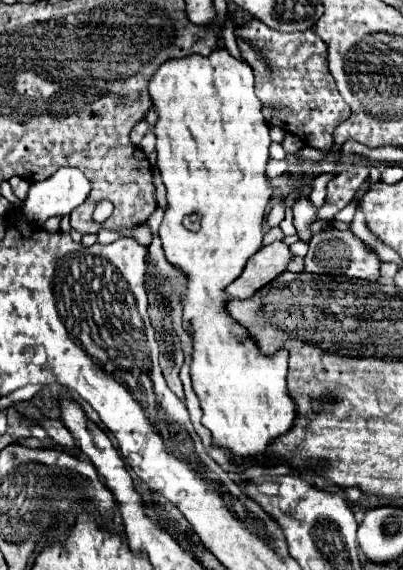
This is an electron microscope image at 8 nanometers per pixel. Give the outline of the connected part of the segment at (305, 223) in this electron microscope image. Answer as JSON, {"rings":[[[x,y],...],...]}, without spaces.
{"rings":[[[299,198],[299,200],[293,204],[293,210],[295,210],[293,216],[299,216],[299,230],[297,230],[297,234],[299,234],[299,238],[301,238],[303,242],[309,242],[311,236],[313,236],[313,234],[311,234],[311,224],[317,222],[317,208],[313,206],[311,200]]]}

